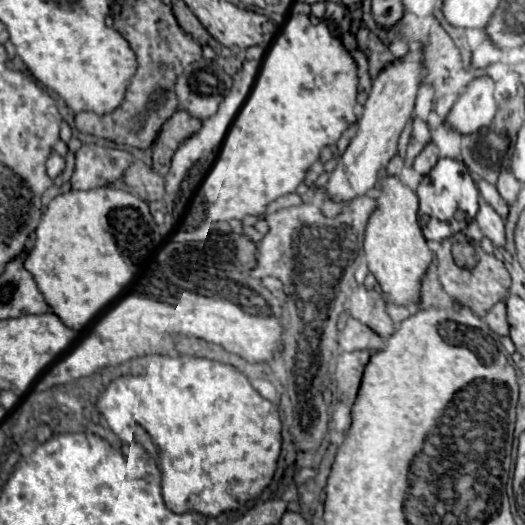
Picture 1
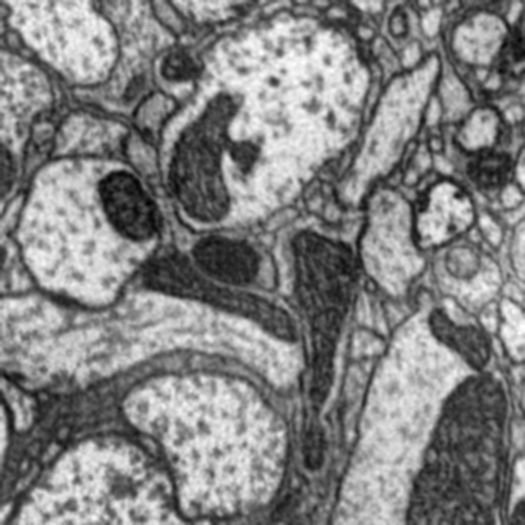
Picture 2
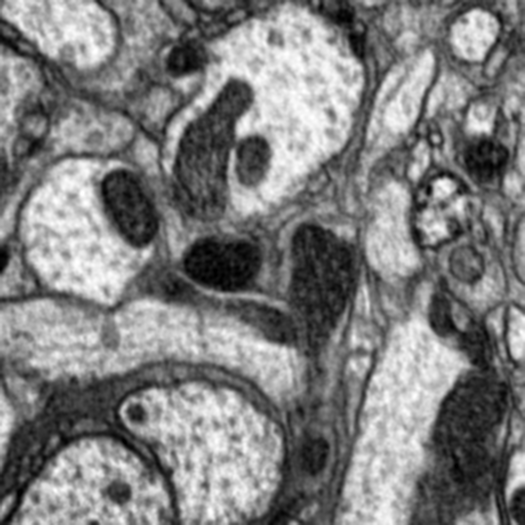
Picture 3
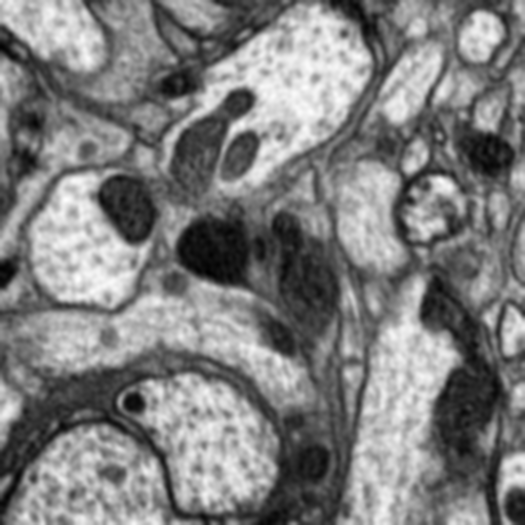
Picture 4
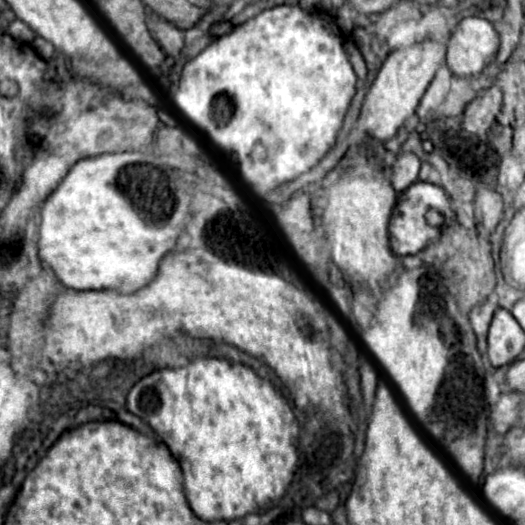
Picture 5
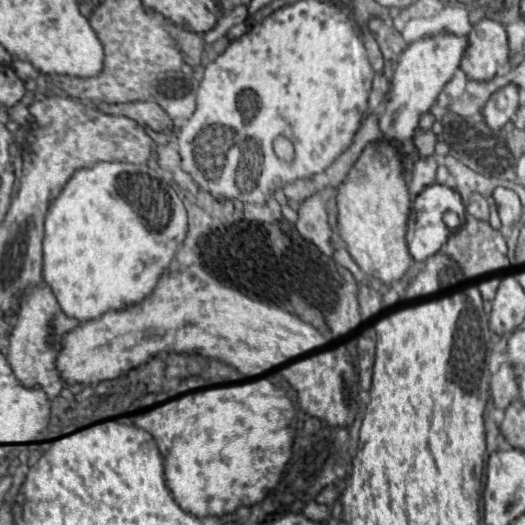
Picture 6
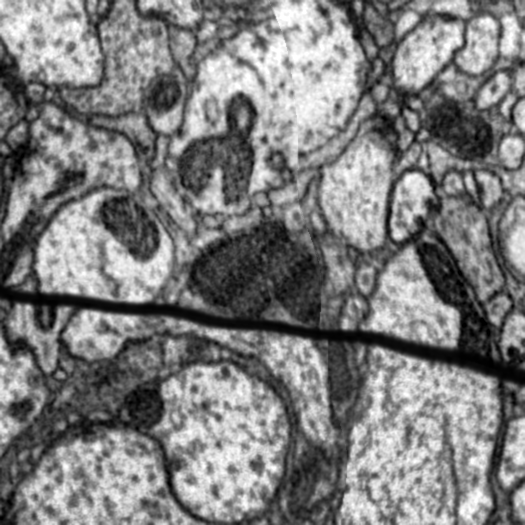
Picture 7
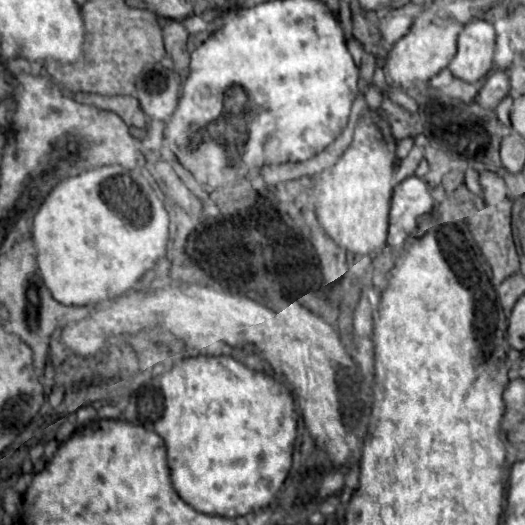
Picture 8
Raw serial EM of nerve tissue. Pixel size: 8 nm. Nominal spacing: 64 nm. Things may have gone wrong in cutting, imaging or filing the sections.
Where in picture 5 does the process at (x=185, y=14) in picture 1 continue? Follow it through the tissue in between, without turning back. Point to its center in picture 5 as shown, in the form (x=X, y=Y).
(x=170, y=39)

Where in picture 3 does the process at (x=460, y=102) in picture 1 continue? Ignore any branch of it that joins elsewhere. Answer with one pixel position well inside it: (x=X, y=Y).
(x=485, y=127)

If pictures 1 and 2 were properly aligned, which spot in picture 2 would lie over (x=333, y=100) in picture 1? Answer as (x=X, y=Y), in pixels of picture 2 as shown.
(x=341, y=113)

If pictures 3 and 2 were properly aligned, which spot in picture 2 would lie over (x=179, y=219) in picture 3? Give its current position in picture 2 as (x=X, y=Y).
(x=182, y=212)

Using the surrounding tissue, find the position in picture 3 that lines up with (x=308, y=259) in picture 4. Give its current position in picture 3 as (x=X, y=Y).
(x=329, y=261)

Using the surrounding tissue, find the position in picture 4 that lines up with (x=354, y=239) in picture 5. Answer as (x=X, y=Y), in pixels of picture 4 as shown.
(x=356, y=218)

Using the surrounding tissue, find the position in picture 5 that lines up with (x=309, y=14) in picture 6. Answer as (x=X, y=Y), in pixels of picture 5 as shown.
(x=291, y=19)

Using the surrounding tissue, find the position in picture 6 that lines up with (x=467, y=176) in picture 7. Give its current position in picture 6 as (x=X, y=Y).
(x=488, y=188)

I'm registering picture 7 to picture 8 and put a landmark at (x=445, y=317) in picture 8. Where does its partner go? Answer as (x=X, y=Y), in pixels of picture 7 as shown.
(x=433, y=330)

